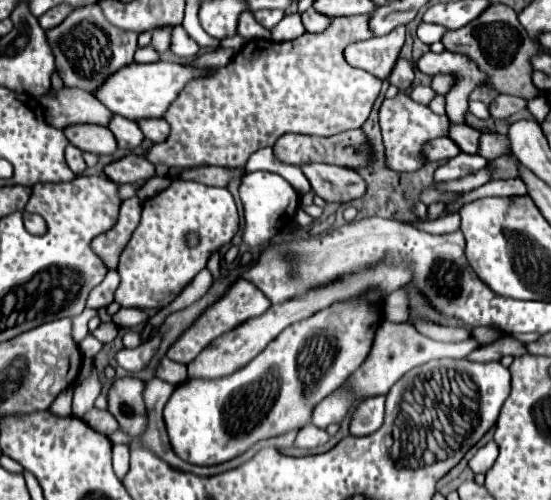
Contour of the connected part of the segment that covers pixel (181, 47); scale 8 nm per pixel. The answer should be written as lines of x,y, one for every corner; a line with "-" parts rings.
173,27
171,35
171,51
181,59
195,59
199,55
199,45
183,27

